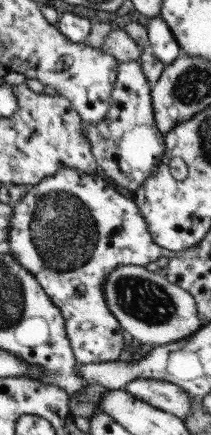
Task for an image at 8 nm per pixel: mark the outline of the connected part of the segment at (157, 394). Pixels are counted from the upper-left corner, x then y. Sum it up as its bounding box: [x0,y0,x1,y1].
[124,379,191,419]

